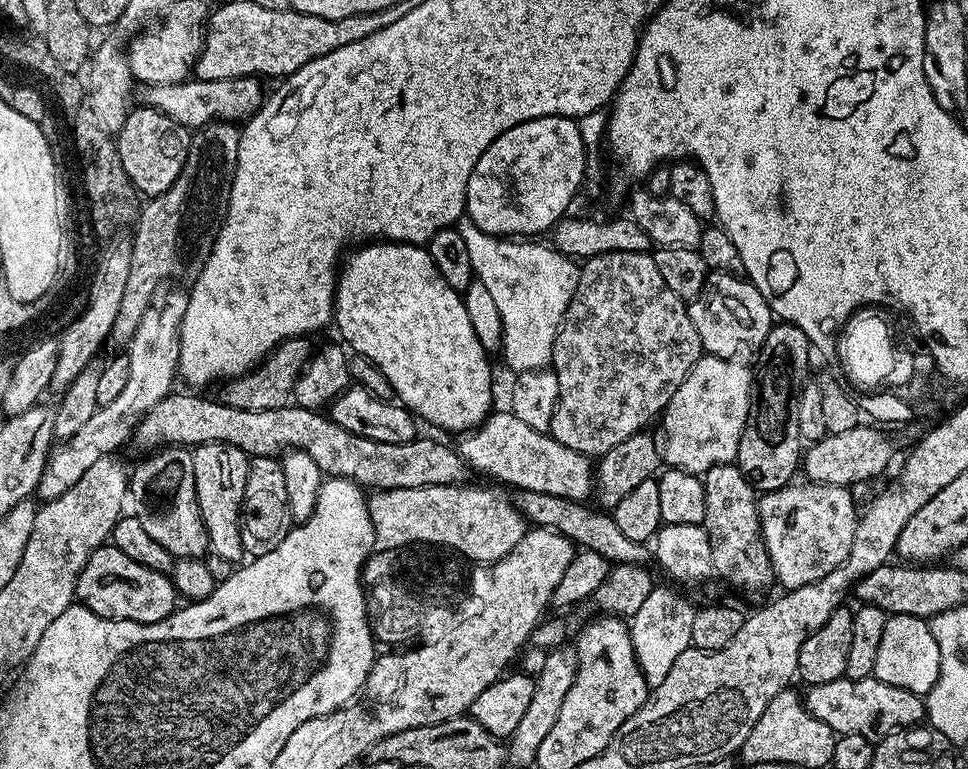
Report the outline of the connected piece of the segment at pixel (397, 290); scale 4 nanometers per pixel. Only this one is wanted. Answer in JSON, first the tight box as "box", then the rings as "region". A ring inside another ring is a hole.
{"box":[334,242,494,434],"region":[[[368,242],[357,247],[356,250],[357,252],[348,261],[347,259],[343,261],[336,282],[334,328],[340,331],[341,338],[339,339],[355,355],[365,356],[367,360],[374,362],[374,366],[378,366],[378,370],[386,374],[386,382],[390,382],[395,399],[423,423],[425,420],[426,423],[433,424],[436,428],[445,428],[448,432],[460,432],[459,434],[467,434],[472,429],[480,427],[494,408],[492,405],[492,368],[488,365],[489,353],[484,351],[482,342],[478,342],[478,334],[474,334],[474,326],[470,326],[470,314],[466,314],[463,295],[452,289],[446,282],[446,278],[442,278],[442,274],[438,274],[438,266],[434,266],[427,247],[399,242]]]}

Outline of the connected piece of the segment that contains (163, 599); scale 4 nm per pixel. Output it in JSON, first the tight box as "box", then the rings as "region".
{"box":[76,542,178,624],"region":[[[110,542],[92,552],[76,583],[77,601],[102,618],[153,624],[166,618],[178,607],[176,588],[163,572],[155,572],[134,558],[126,558]]]}

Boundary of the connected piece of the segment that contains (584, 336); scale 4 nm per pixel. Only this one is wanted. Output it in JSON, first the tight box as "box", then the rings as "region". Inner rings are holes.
{"box":[550,252,702,450],"region":[[[607,252],[606,254],[589,256],[583,261],[579,273],[580,277],[578,278],[578,286],[574,290],[574,298],[570,298],[570,306],[566,310],[558,334],[554,338],[550,368],[558,378],[558,402],[554,406],[554,418],[552,419],[550,434],[555,440],[562,442],[562,446],[581,450],[589,450],[588,448],[607,450],[618,446],[618,442],[626,442],[626,438],[630,438],[635,432],[647,429],[648,423],[655,416],[657,419],[663,413],[674,394],[674,390],[678,390],[678,386],[682,386],[686,374],[690,374],[690,370],[700,359],[702,349],[698,330],[694,330],[694,322],[690,322],[688,304],[680,300],[678,294],[674,294],[674,290],[670,290],[670,286],[666,286],[666,282],[662,282],[662,274],[658,274],[658,266],[654,266],[649,253]]]}

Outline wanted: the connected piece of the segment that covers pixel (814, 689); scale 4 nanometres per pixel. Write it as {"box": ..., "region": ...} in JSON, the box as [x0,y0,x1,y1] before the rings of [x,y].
{"box":[802,675,926,742],"region":[[[873,675],[861,680],[841,678],[834,682],[809,684],[806,691],[802,696],[806,707],[818,722],[826,722],[826,726],[840,736],[862,734],[875,742],[900,728],[917,727],[926,716],[925,697],[902,690],[902,686],[890,686],[890,682],[877,680]]]}

